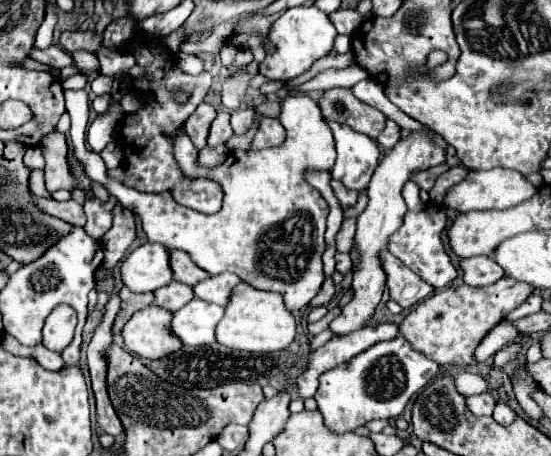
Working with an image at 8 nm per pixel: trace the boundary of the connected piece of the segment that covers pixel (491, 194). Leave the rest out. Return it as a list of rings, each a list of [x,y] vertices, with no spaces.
[[[493,168],[493,170],[479,170],[479,172],[471,170],[463,182],[459,182],[457,186],[453,186],[449,190],[443,204],[457,212],[511,208],[511,206],[521,204],[523,200],[531,198],[531,194],[535,194],[535,188],[515,170],[507,170],[507,168]]]

